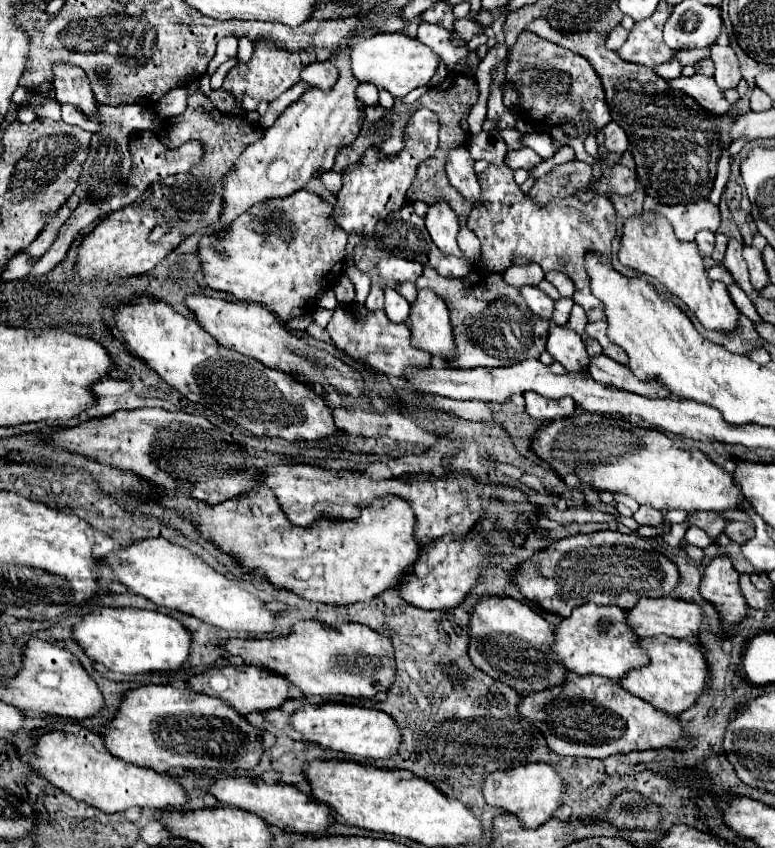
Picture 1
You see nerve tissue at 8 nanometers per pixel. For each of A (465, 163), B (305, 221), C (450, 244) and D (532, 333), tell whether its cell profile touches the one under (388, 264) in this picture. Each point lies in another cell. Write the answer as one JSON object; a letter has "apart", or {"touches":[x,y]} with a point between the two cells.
{"A":"apart","B":"apart","C":"apart","D":{"touches":[421,274]}}

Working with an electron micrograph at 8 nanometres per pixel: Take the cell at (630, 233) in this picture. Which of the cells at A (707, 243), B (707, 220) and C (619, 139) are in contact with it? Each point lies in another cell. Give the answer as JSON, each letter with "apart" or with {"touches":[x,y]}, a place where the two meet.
{"A":{"touches":[698,249]},"B":{"touches":[672,228]},"C":"apart"}

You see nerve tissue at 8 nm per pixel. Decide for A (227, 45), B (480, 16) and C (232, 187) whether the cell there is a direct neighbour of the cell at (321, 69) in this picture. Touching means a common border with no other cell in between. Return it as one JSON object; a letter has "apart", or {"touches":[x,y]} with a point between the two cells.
{"A":"apart","B":"apart","C":{"touches":[333,83]}}

